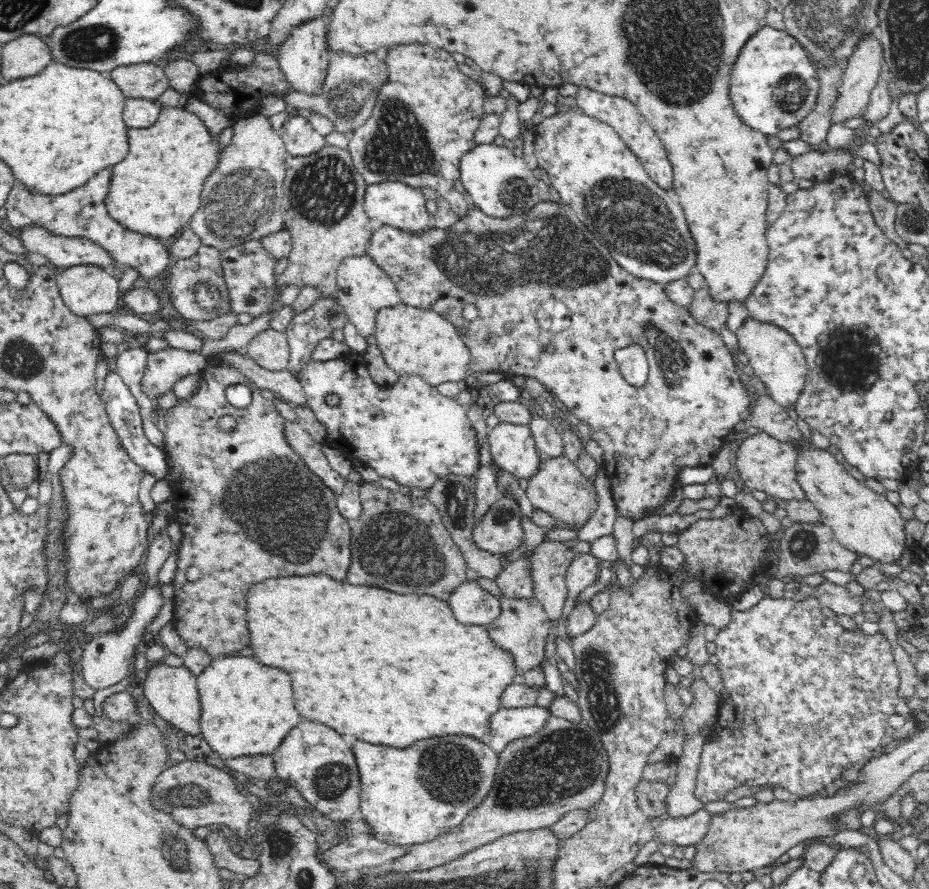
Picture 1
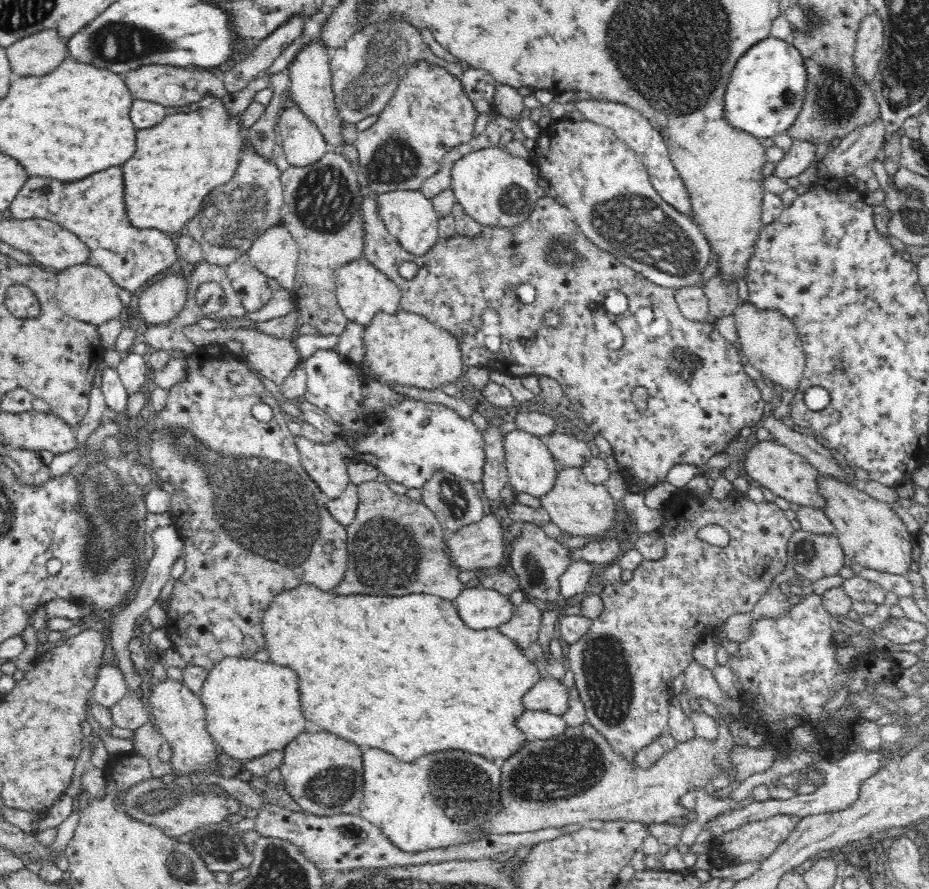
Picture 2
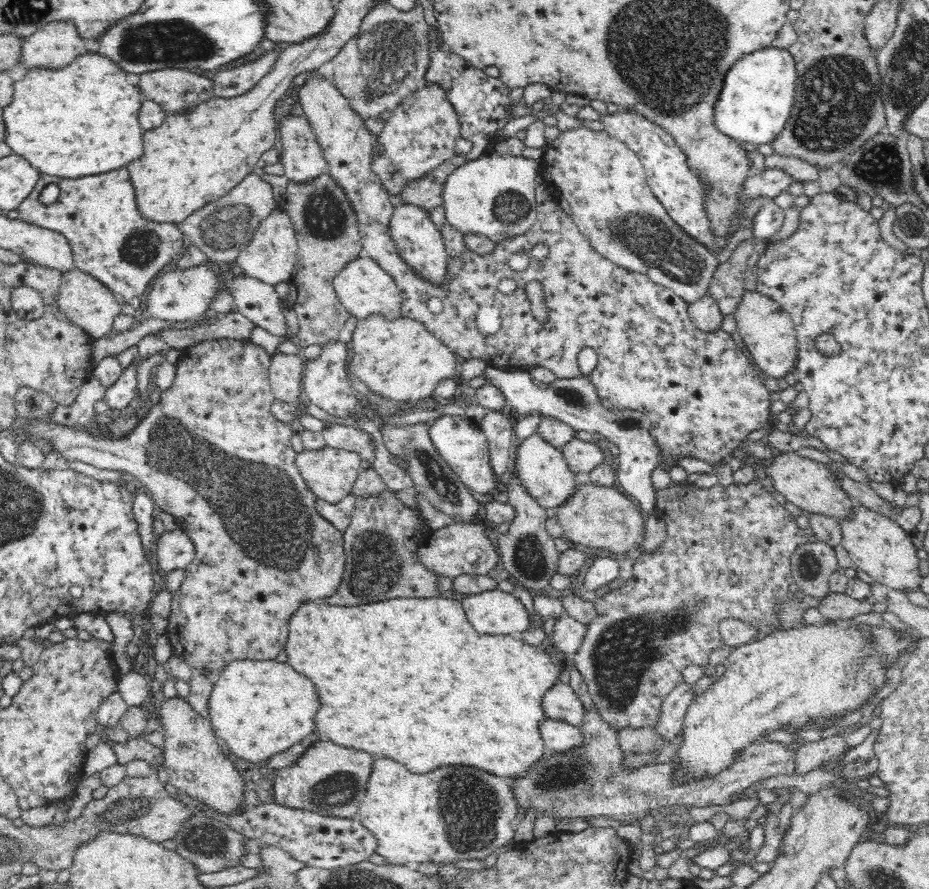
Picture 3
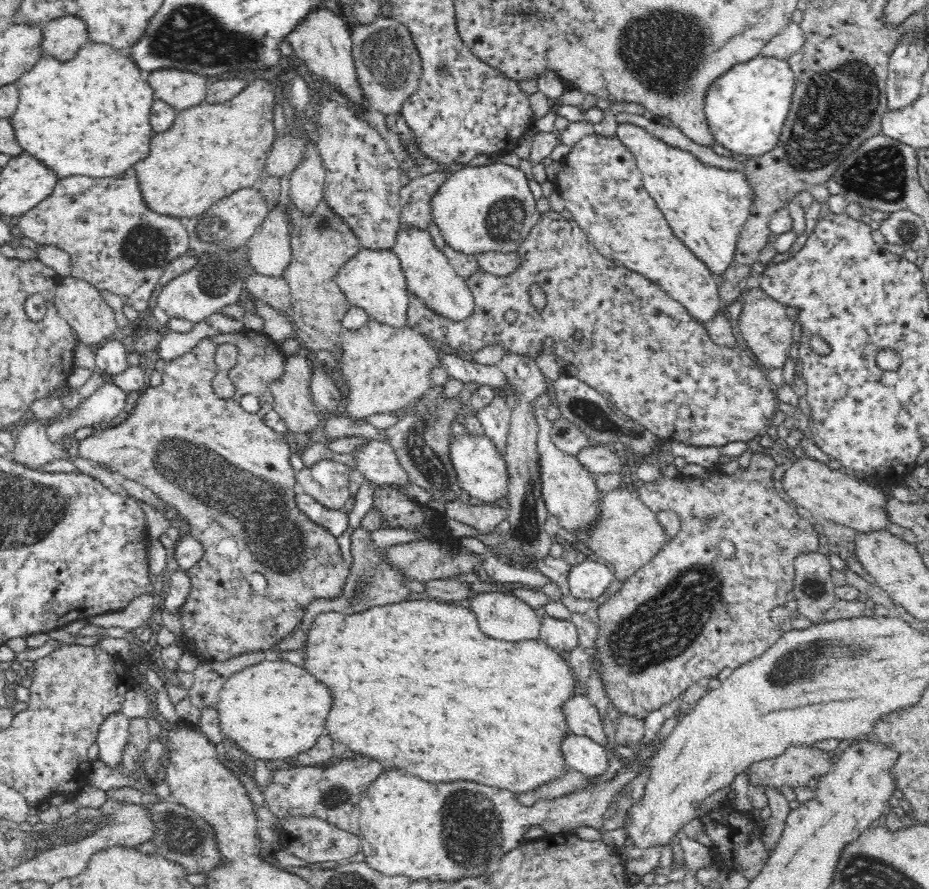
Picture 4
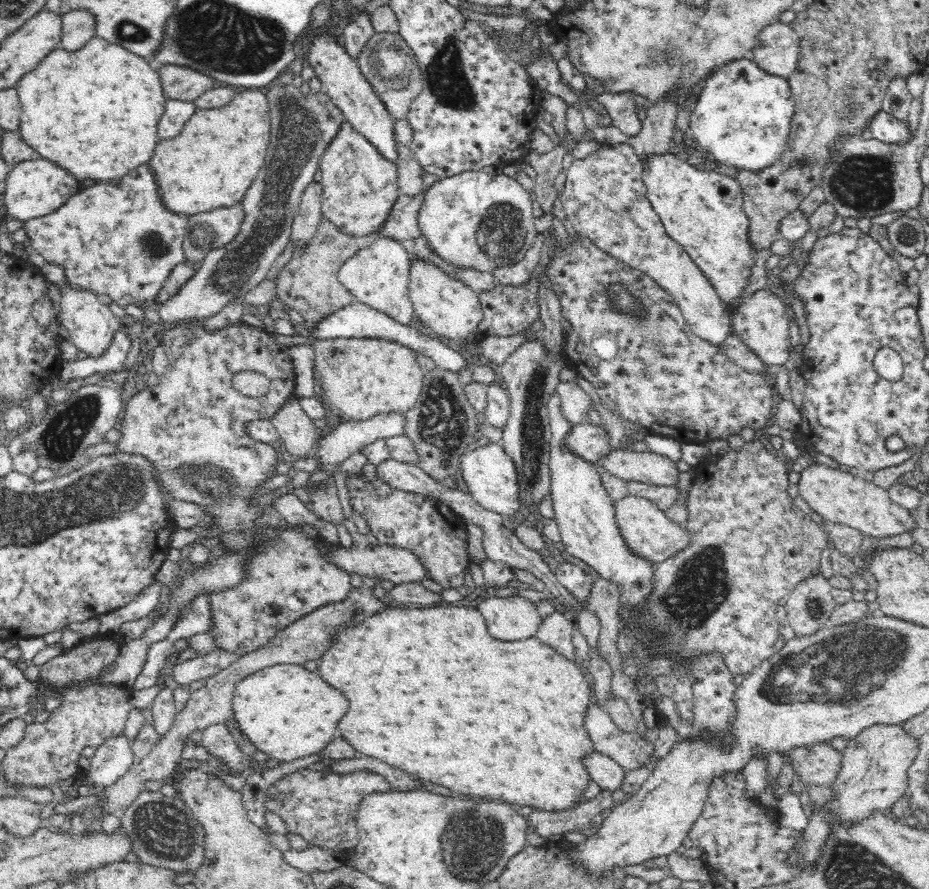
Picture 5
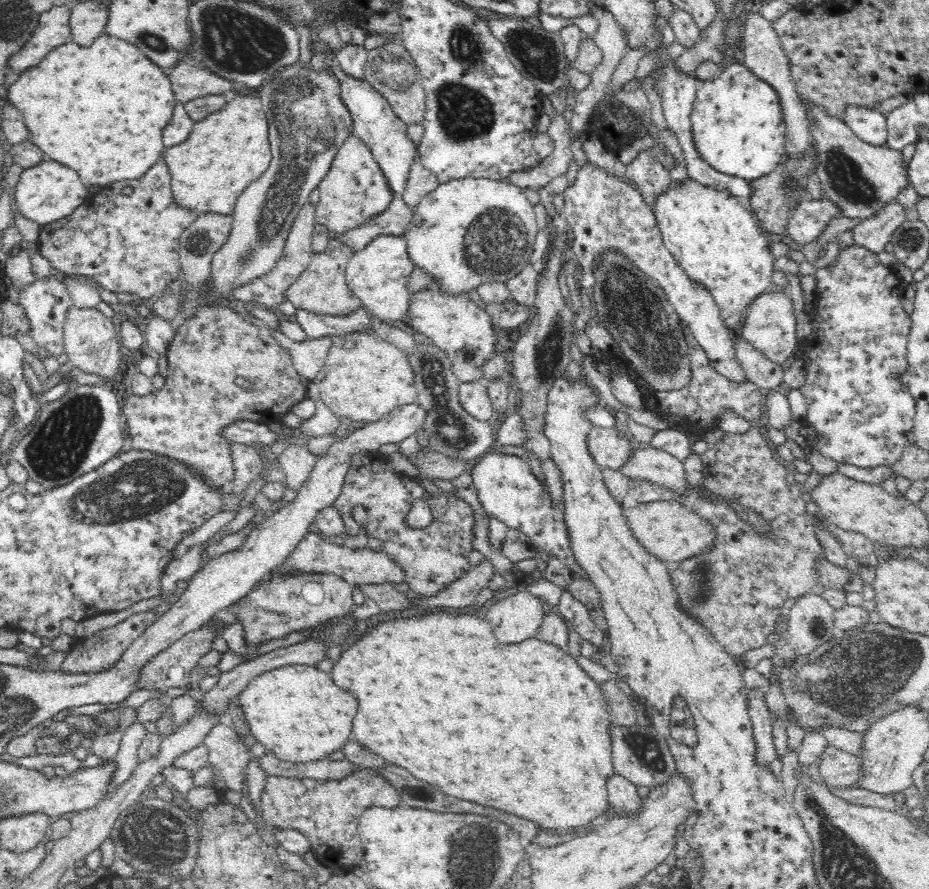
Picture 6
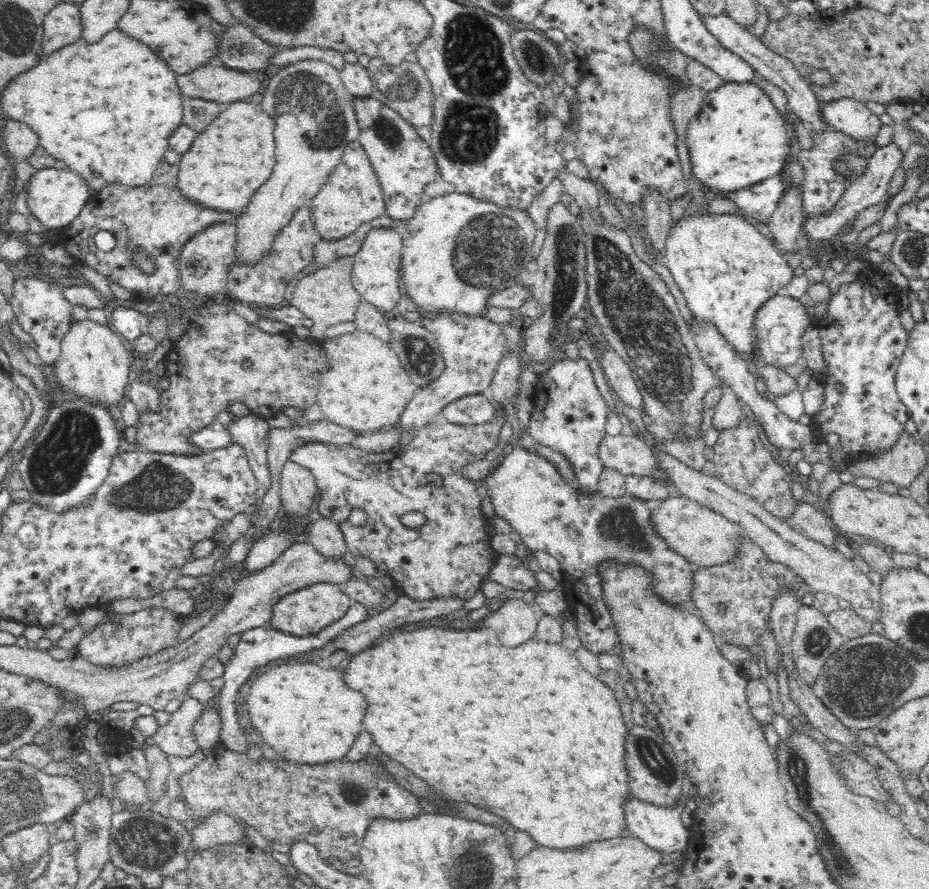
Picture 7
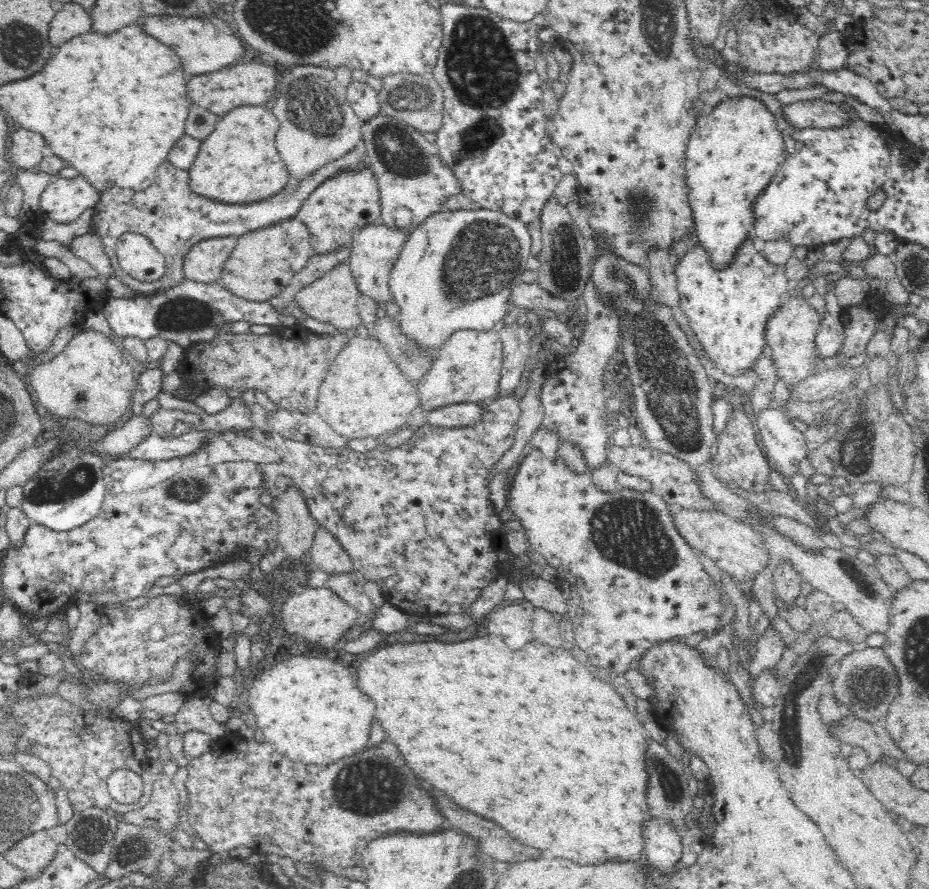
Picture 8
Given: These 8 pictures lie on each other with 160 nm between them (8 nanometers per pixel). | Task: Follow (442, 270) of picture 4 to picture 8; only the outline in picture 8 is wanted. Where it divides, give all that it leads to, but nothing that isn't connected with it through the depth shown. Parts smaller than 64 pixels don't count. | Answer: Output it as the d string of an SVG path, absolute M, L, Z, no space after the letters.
M498 328L487 331L477 330L457 330L442 345L437 354L437 359L431 367L416 381L417 393L419 394L419 404L429 410L465 402L486 403L491 396L499 391L499 380L501 379L501 368L503 363L503 342L501 341Z

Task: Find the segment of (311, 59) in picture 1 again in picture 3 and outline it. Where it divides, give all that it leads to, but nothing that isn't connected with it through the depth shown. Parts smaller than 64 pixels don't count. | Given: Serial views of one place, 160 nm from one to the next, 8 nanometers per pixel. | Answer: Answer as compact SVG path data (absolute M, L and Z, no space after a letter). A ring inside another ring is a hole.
M314 76L306 86L294 89L294 92L302 105L304 117L308 119L320 143L328 163L328 175L346 193L353 213L357 215L363 255L378 262L393 276L400 289L402 317L422 323L426 330L465 360L483 358L492 366L519 371L522 368L542 366L557 374L560 380L583 376L578 367L578 354L583 348L592 348L597 352L597 363L592 373L586 375L587 379L596 387L600 398L610 400L614 409L638 410L648 416L652 435L662 449L662 455L668 459L659 465L662 469L668 470L670 466L676 465L671 459L678 456L702 459L715 466L738 452L752 432L762 431L772 416L770 406L773 401L770 400L771 391L764 385L766 381L763 375L746 349L740 348L733 336L723 329L711 333L696 328L689 317L689 304L672 289L652 282L645 274L618 266L597 253L558 201L544 201L539 205L537 222L527 233L499 242L489 255L481 257L466 250L458 258L449 258L445 285L434 285L420 279L400 258L391 237L389 224L395 209L391 203L392 194L372 171L373 160L376 154L381 153L377 135L366 128L365 118L350 106L348 99L321 76ZM538 244L548 246L548 255L542 260L535 259L531 254L531 250ZM514 254L528 256L524 270L510 267L508 262L514 258ZM504 278L510 278L516 284L511 294L502 293L498 289ZM530 280L539 280L545 288L549 310L546 324L538 322L530 312L530 302L524 293L524 286ZM482 308L496 308L500 312L502 324L498 332L480 334L476 314L480 314Z

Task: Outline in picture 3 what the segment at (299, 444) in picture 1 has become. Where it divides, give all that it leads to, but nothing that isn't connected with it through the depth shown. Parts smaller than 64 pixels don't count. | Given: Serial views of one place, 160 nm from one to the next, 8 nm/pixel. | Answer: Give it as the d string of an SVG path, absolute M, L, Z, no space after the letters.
M326 446L318 452L308 450L297 455L296 466L308 489L320 500L329 504L338 504L353 492L354 484L361 472L362 459L358 453L348 453Z

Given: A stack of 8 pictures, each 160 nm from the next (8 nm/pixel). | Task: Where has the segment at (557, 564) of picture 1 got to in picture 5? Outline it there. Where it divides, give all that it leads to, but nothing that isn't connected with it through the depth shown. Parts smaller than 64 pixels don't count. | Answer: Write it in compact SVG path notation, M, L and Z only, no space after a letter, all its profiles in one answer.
M536 338L527 340L520 348L517 348L503 363L498 366L498 375L500 376L500 383L505 387L511 400L511 409L507 424L504 427L504 436L502 440L503 450L506 455L516 465L518 471L518 479L520 479L520 493L522 493L522 503L524 508L521 510L523 522L518 523L514 533L526 545L529 550L540 551L549 546L549 543L541 534L540 521L535 515L532 515L534 508L551 493L552 476L549 470L550 460L550 442L552 434L550 429L550 420L548 413L548 403L551 394L555 392L556 387L560 384L560 373L562 369L569 369L568 348L561 347L560 350L552 351L545 347L545 344Z

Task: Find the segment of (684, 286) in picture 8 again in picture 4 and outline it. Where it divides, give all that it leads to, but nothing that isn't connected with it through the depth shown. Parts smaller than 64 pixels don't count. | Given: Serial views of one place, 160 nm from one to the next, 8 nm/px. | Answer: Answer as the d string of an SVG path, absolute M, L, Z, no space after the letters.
M620 123L616 135L636 157L637 167L643 174L643 185L665 220L676 235L702 261L710 273L719 279L731 265L743 224L750 215L752 206L752 187L739 170L723 170L710 167L694 157L690 152L672 147L660 138L656 138L632 123Z

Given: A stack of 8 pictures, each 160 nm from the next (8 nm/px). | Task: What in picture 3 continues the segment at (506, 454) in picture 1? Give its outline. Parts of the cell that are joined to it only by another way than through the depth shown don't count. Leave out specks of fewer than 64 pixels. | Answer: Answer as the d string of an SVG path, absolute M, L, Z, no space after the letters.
M537 433L526 438L518 446L516 471L518 471L517 474L519 474L521 482L524 483L526 491L536 499L539 506L545 509L564 506L580 488L576 482L576 474L570 470L566 459L564 459L564 452L552 446Z

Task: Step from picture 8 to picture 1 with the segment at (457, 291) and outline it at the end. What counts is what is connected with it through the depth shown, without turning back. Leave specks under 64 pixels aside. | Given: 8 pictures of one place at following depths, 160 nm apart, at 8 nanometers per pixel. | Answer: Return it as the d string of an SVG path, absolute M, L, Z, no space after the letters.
M494 143L476 145L460 158L460 180L471 205L478 207L490 218L512 218L516 214L529 213L541 199L538 196L541 184L523 157L514 155L514 151Z

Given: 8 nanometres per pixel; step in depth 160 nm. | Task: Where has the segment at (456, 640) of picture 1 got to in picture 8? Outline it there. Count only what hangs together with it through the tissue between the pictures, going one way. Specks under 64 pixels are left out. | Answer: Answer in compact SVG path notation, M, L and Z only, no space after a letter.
M496 635L484 636L484 638L476 638L476 640L466 640L466 642L454 642L454 644L440 644L440 642L414 642L414 644L394 644L394 646L388 646L388 648L382 648L382 650L376 650L373 654L362 660L362 664L358 666L358 674L356 674L356 682L358 686L362 688L364 694L368 694L370 698L374 698L376 702L376 720L382 724L382 728L386 730L388 738L400 748L400 752L404 754L404 760L406 764L426 782L430 782L432 786L436 786L438 790L442 790L444 794L448 794L450 798L454 798L454 802L461 807L468 808L469 812L478 814L488 820L498 823L502 828L506 829L510 835L521 840L522 843L528 846L534 846L538 850L550 850L555 857L562 857L563 859L569 859L579 865L599 865L605 862L616 863L646 863L644 859L644 837L642 833L645 829L646 820L652 818L650 814L650 808L646 804L646 784L648 784L648 769L646 753L649 749L648 733L644 728L642 722L636 717L637 713L631 712L628 706L622 699L622 695L616 688L616 680L605 676L605 679L600 682L599 676L592 676L580 662L576 662L566 650L562 648L552 648L552 646L544 646L544 644L538 644L538 642L528 642L524 648L520 650L510 650L506 643L502 641L502 638L498 638Z

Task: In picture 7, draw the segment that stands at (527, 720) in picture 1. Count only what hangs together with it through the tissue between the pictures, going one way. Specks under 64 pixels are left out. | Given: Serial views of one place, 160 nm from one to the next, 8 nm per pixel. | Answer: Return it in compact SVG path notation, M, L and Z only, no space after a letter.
M634 796L624 805L624 814L627 822L627 830L630 835L638 837L644 845L663 854L663 856L679 853L686 850L689 843L691 831L682 823L683 810L685 803L680 803L677 807L661 807L648 804Z

